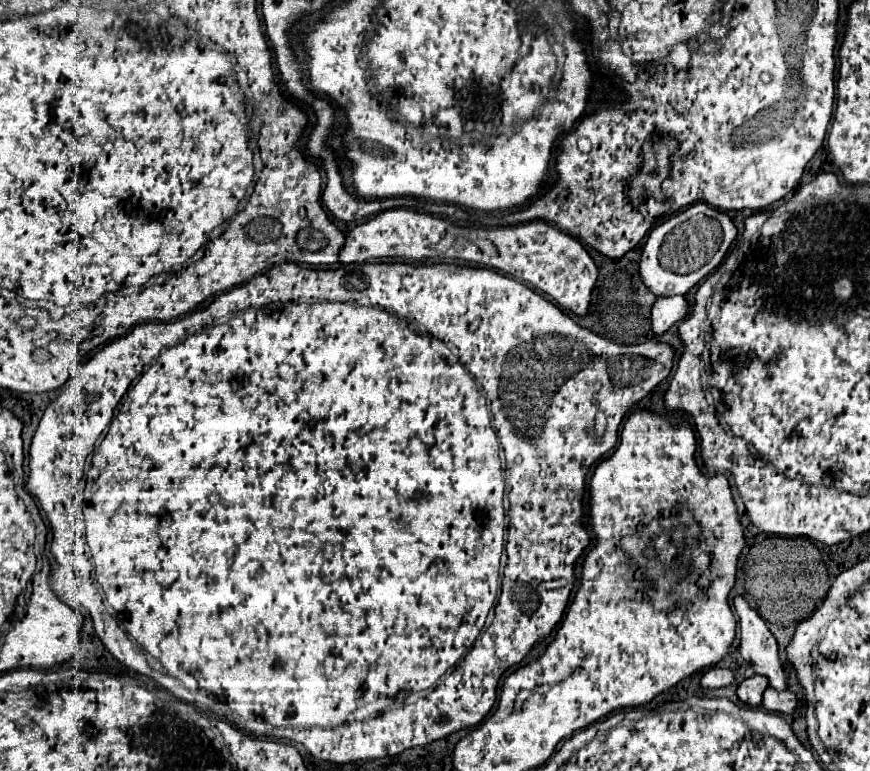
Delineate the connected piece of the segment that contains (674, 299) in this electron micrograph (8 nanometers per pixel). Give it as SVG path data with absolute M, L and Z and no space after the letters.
M668 296L668 298L658 298L656 304L652 306L652 332L662 334L666 332L674 322L682 320L688 312L688 304L684 296Z

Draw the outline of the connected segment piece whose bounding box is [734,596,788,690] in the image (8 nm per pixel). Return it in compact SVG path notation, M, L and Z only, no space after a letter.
M742 596L734 598L734 610L738 614L740 626L740 656L754 668L756 674L768 678L770 688L786 690L788 672L778 660L778 644L766 622L758 616L756 610L748 606Z

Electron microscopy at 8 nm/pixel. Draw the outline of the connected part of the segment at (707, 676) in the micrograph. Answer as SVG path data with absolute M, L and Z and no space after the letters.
M710 668L700 678L702 688L724 688L732 682L734 682L734 674L728 668Z

